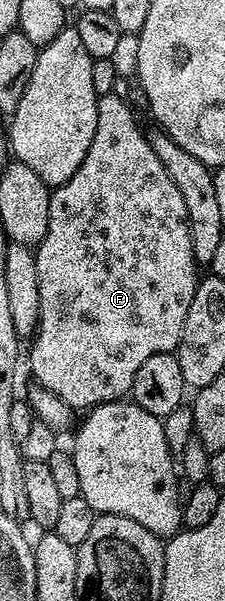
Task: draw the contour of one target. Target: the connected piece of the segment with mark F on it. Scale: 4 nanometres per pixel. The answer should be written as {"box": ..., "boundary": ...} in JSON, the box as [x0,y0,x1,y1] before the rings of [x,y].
{"box":[31,92,197,412],"boundary":[[[115,92],[99,95],[97,132],[93,132],[93,144],[89,144],[89,152],[85,152],[85,160],[81,160],[81,168],[77,168],[77,172],[73,172],[73,176],[69,176],[65,184],[51,190],[49,232],[45,232],[45,240],[41,240],[35,250],[37,292],[41,294],[41,306],[37,333],[33,338],[35,343],[31,346],[31,374],[38,385],[59,396],[75,412],[79,410],[86,412],[92,406],[126,399],[130,395],[137,368],[141,368],[141,364],[145,364],[149,356],[178,351],[181,332],[185,328],[185,316],[189,316],[189,304],[193,304],[193,292],[197,281],[197,267],[189,236],[185,200],[181,200],[181,192],[177,192],[177,184],[169,180],[169,172],[165,172],[165,164],[157,160],[157,152],[153,152],[150,137],[145,130],[143,134],[142,128],[135,123],[130,108],[117,95],[118,93]]]}

